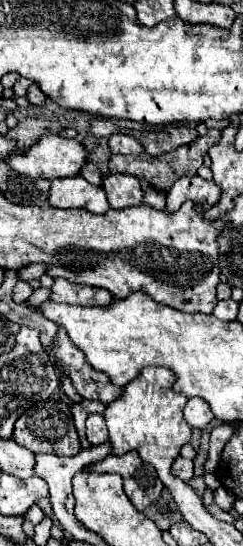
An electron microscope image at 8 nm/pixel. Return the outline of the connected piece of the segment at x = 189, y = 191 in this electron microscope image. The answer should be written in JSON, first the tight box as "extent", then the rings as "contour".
{"extent":[166,175,220,211],"contour":[[[198,175],[194,177],[180,177],[172,189],[168,191],[168,203],[166,203],[166,211],[176,211],[180,209],[180,205],[190,199],[196,201],[200,205],[214,205],[220,197],[220,187],[214,181],[206,181]]]}

